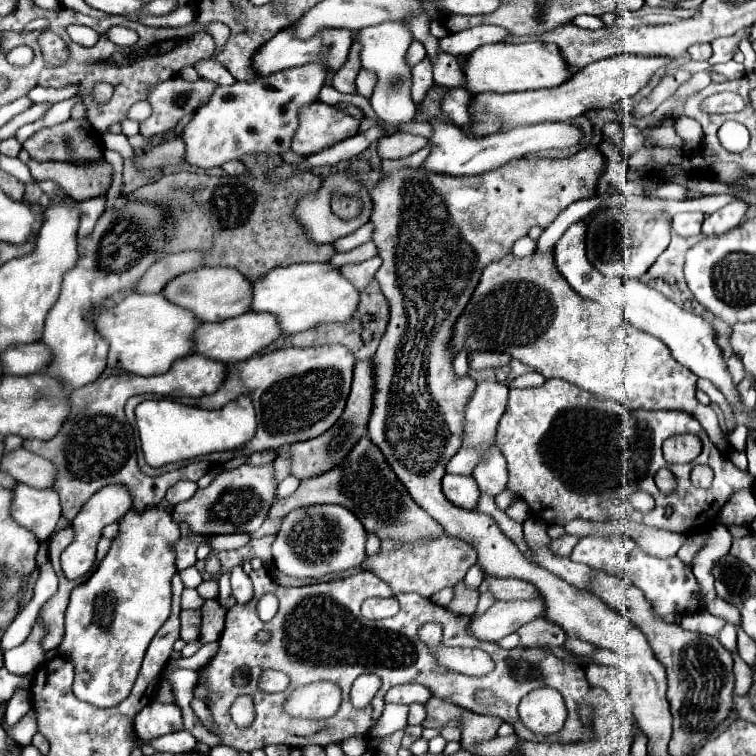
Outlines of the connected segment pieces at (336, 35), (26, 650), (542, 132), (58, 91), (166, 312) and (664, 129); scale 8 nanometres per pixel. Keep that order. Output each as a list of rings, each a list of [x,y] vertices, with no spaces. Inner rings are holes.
[[[285,28],[275,38],[271,38],[263,48],[257,50],[257,54],[253,56],[253,68],[259,74],[269,76],[269,74],[279,72],[279,70],[285,70],[285,68],[303,66],[303,64],[309,64],[309,62],[325,62],[331,68],[331,72],[335,72],[347,60],[351,42],[353,42],[353,32],[347,30],[347,28],[327,28],[327,30],[319,30],[319,32],[315,32],[315,36],[311,36],[307,40],[297,38],[295,30]]]
[[[37,622],[33,626],[29,638],[21,646],[5,652],[5,668],[11,674],[31,674],[43,666],[45,652],[39,650],[41,636],[43,636],[43,624]]]
[[[431,122],[431,124],[435,128],[435,134],[429,140],[433,148],[431,148],[431,156],[421,164],[421,168],[435,170],[439,174],[451,174],[451,176],[481,174],[491,168],[499,168],[517,156],[537,154],[545,150],[569,150],[583,140],[583,130],[573,122],[541,122],[541,124],[517,126],[515,130],[491,134],[485,138],[469,138],[461,128],[451,124],[443,124],[443,122]]]
[[[37,86],[29,92],[29,98],[33,104],[39,104],[39,102],[61,102],[61,100],[67,100],[71,96],[77,94],[77,86],[63,86],[63,88],[43,88],[43,86]]]
[[[131,292],[111,312],[101,310],[91,314],[97,330],[109,340],[109,366],[123,368],[139,376],[155,376],[167,372],[175,360],[185,358],[193,352],[193,334],[201,320],[187,308],[169,302],[163,294],[141,294]]]
[[[667,122],[661,128],[647,128],[641,132],[645,138],[655,138],[659,146],[669,146],[669,148],[679,148],[681,146],[681,138],[675,134],[671,122]]]

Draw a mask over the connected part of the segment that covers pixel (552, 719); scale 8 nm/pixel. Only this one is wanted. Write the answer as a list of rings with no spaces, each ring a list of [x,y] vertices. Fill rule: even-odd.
[[[539,688],[523,698],[523,702],[519,704],[519,716],[533,734],[553,736],[563,728],[567,708],[557,690]]]

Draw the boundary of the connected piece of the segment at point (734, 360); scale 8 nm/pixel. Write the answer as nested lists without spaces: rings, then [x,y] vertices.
[[[733,354],[729,358],[727,364],[732,374],[733,382],[738,385],[746,374],[740,357],[736,354]]]

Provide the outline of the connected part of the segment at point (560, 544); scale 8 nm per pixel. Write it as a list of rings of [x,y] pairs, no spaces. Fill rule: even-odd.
[[[563,534],[561,538],[555,538],[555,540],[551,540],[551,550],[555,552],[555,554],[559,554],[559,556],[569,556],[571,554],[571,550],[573,550],[573,546],[579,542],[579,538],[577,536],[571,536],[571,534]]]

